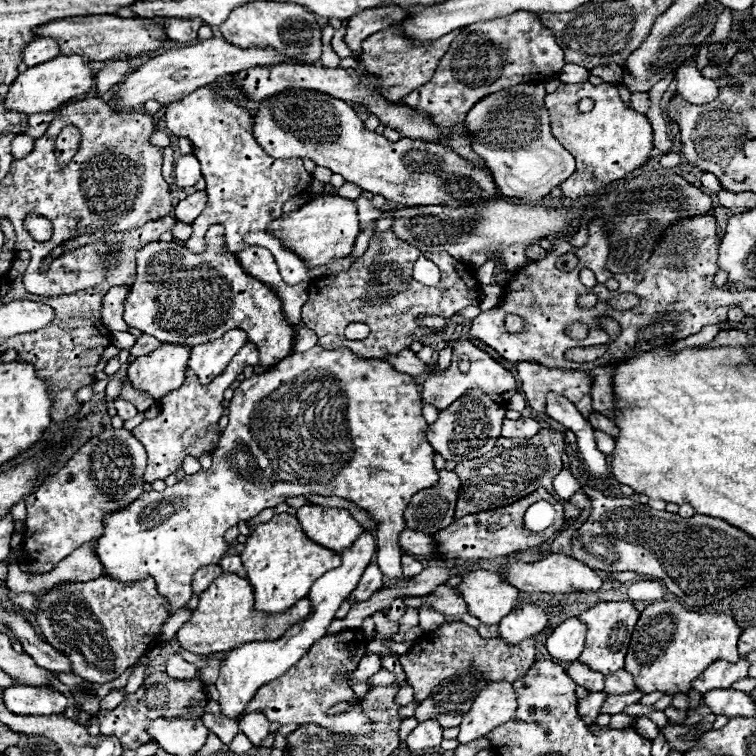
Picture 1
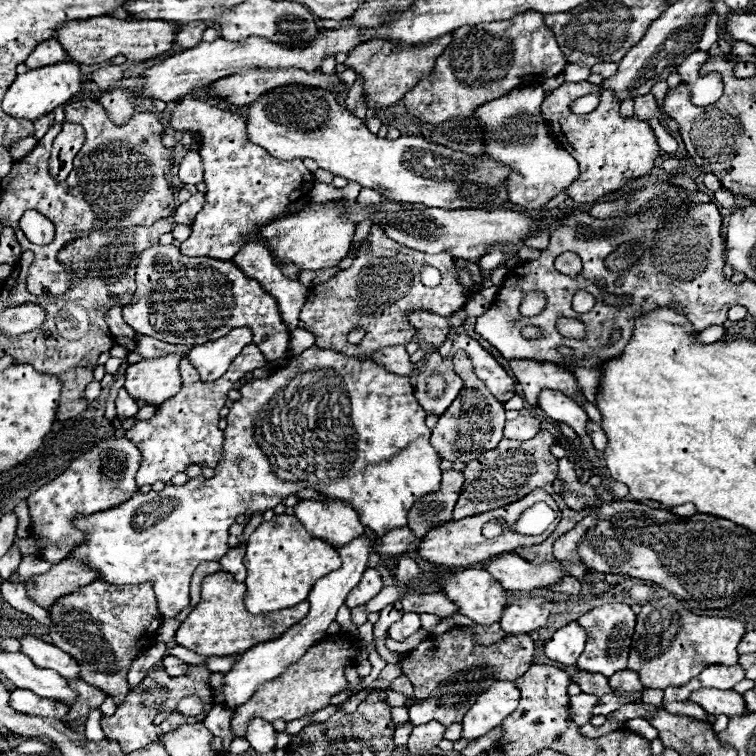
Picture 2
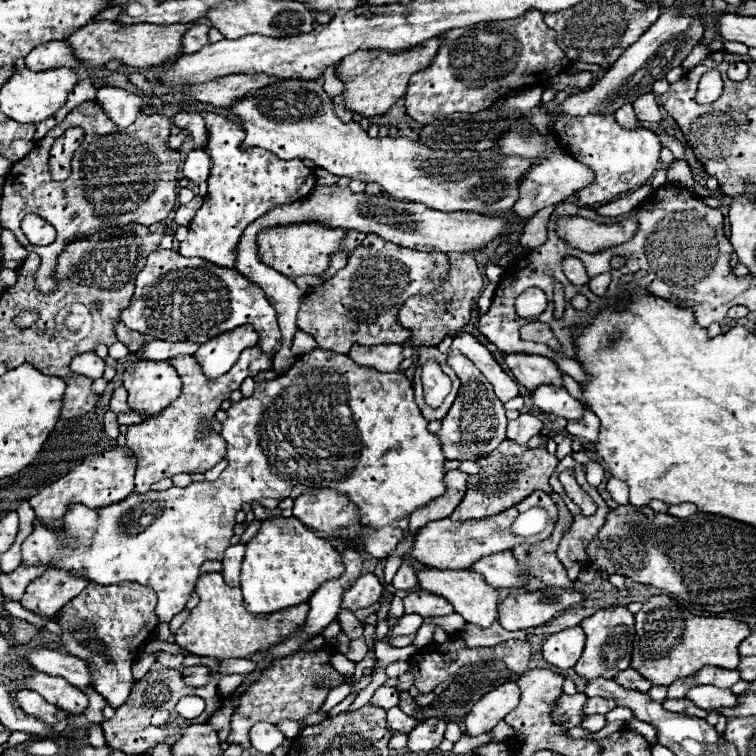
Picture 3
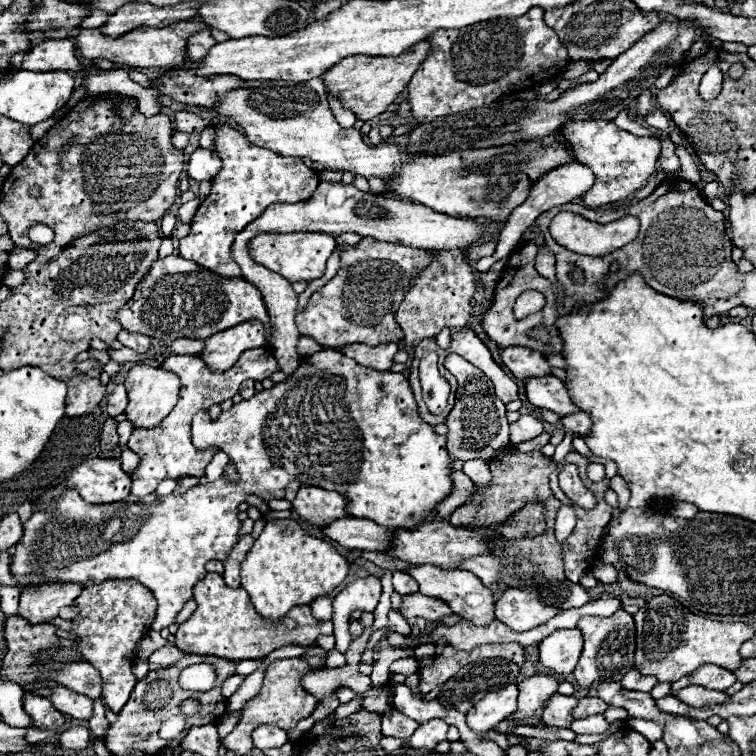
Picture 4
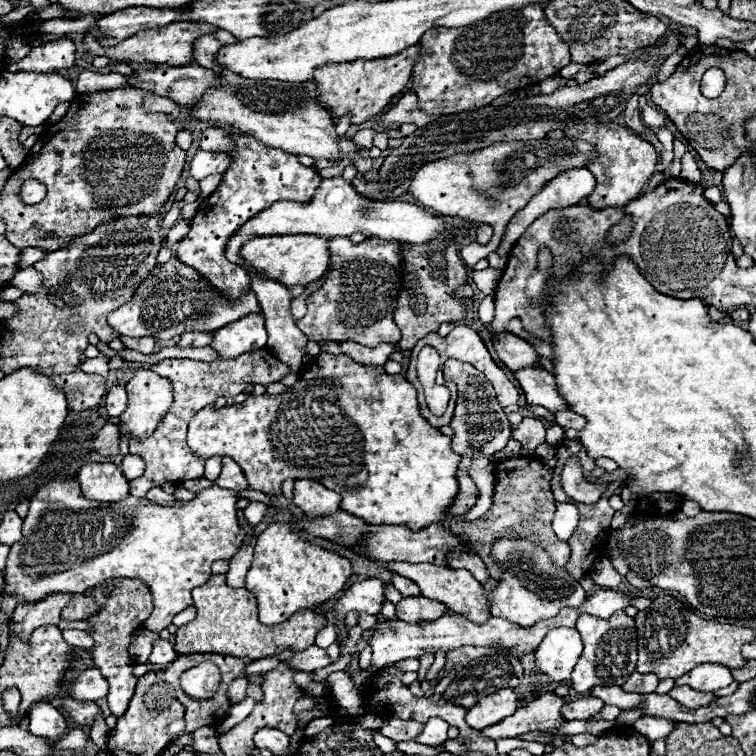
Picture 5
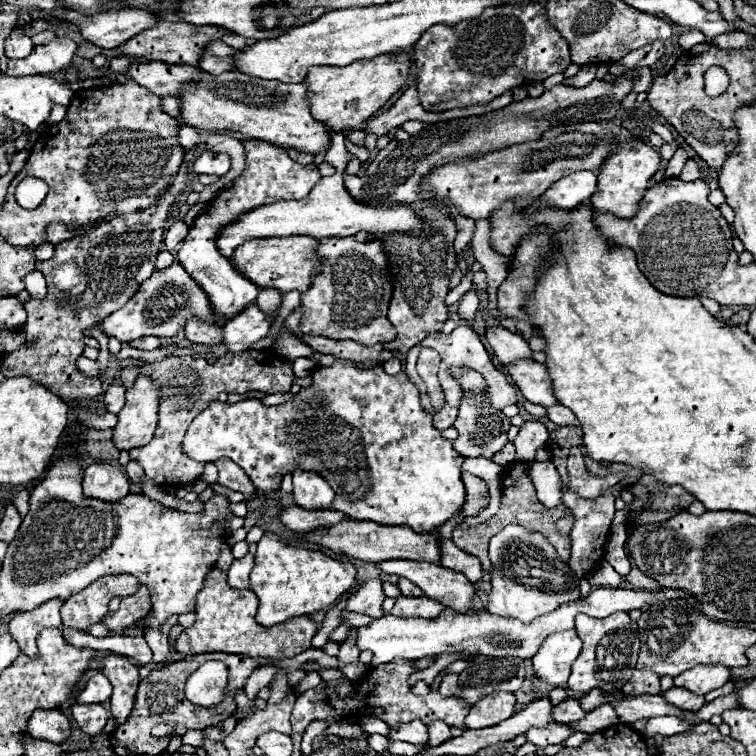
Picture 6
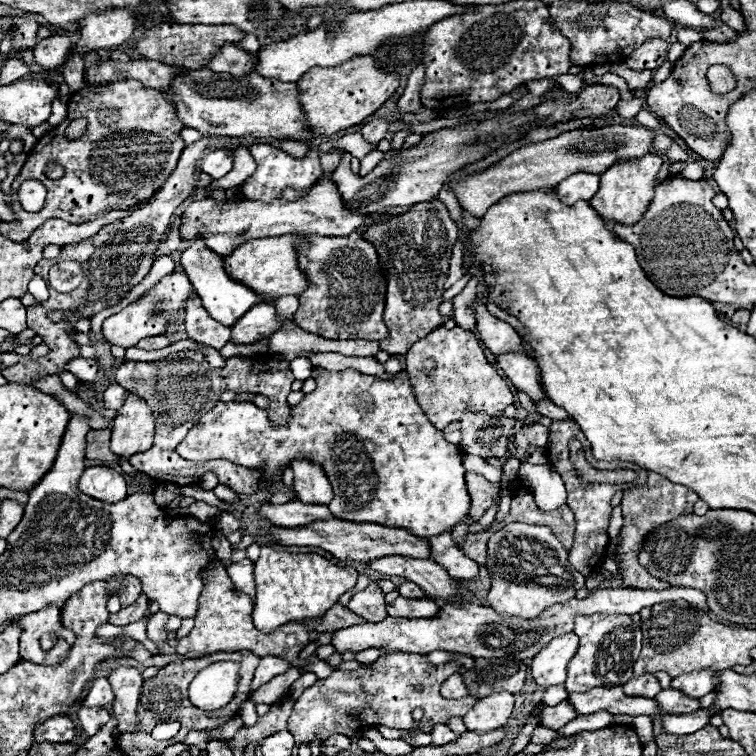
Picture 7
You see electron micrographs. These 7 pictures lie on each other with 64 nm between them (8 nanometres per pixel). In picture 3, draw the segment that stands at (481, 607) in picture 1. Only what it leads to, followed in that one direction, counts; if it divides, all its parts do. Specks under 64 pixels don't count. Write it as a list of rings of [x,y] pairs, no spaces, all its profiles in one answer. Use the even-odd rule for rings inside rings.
[[[430,568],[424,572],[418,572],[418,580],[420,580],[420,586],[426,588],[428,592],[444,596],[466,622],[472,622],[472,624],[486,628],[498,618],[498,604],[500,604],[498,590],[492,588],[490,584],[486,584],[482,574],[478,574],[474,570],[436,570],[436,568]]]

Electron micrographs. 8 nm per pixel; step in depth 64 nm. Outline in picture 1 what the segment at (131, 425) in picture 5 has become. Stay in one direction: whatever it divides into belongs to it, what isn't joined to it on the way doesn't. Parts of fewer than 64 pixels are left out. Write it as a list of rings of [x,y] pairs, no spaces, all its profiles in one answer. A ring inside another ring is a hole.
[[[162,344],[152,354],[138,356],[128,368],[132,386],[148,392],[154,400],[160,400],[170,390],[182,386],[190,350],[192,348],[184,344]]]

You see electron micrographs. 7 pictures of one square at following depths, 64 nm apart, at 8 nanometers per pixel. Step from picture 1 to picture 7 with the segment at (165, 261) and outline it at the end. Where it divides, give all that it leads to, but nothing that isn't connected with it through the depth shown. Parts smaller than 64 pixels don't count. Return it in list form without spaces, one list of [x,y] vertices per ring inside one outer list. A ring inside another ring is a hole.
[[[174,270],[164,278],[160,278],[160,282],[156,282],[150,290],[146,290],[138,300],[128,304],[124,310],[108,316],[102,324],[102,332],[110,344],[118,344],[122,348],[136,346],[136,342],[142,338],[154,334],[166,334],[168,330],[172,330],[174,324],[180,320],[190,298],[192,298],[192,282],[188,280],[186,274]]]

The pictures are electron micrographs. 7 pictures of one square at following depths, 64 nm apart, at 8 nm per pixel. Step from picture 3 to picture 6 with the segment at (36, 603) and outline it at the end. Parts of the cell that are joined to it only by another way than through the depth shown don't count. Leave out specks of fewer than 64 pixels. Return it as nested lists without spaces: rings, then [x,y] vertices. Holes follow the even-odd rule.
[[[62,598],[44,602],[42,606],[30,610],[30,612],[16,612],[8,624],[8,632],[12,634],[14,640],[18,640],[20,650],[26,656],[36,658],[38,648],[36,648],[36,636],[40,630],[50,628],[50,626],[60,626],[60,606],[64,604]]]

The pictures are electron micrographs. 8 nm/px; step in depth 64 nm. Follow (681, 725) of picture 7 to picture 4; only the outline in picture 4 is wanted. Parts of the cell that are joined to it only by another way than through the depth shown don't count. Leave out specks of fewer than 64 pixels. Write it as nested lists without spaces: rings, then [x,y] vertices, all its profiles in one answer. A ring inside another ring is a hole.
[[[630,718],[630,720],[628,720],[628,726],[630,726],[634,732],[640,732],[640,734],[642,734],[644,738],[648,738],[650,742],[660,740],[660,736],[662,736],[662,726],[656,724],[656,722],[650,722],[650,720]]]

